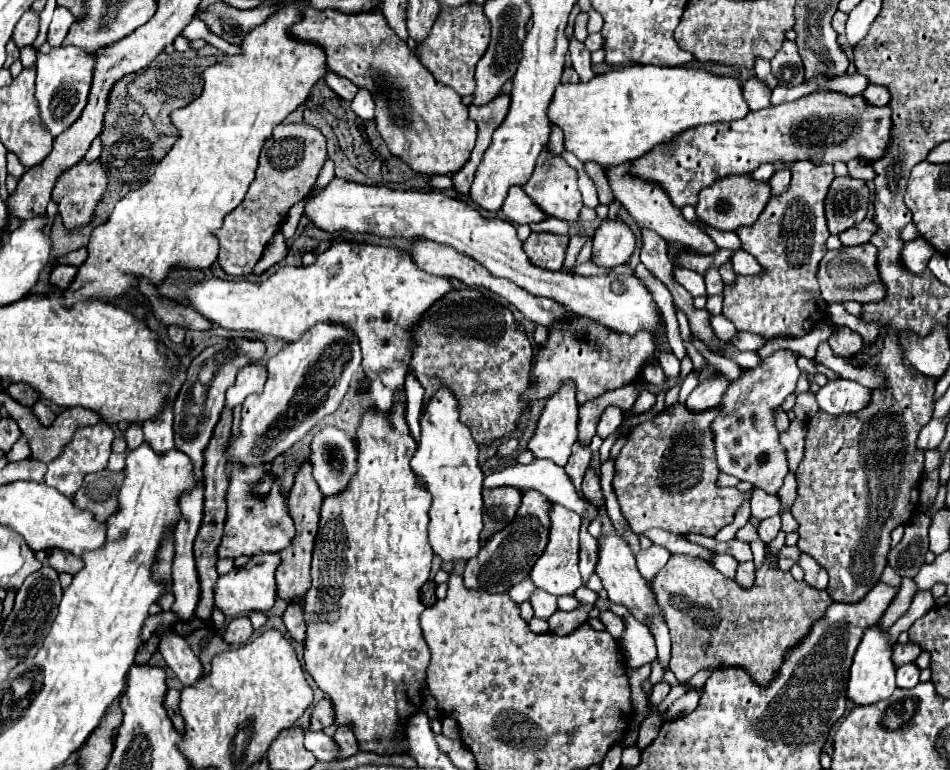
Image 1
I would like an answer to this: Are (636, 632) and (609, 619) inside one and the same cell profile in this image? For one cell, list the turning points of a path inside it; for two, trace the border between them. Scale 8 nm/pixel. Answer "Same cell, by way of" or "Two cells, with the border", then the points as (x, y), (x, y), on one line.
Two cells, with the border (610, 611), (614, 612), (616, 615), (624, 616), (627, 621), (627, 629), (625, 630), (622, 640), (619, 641)

